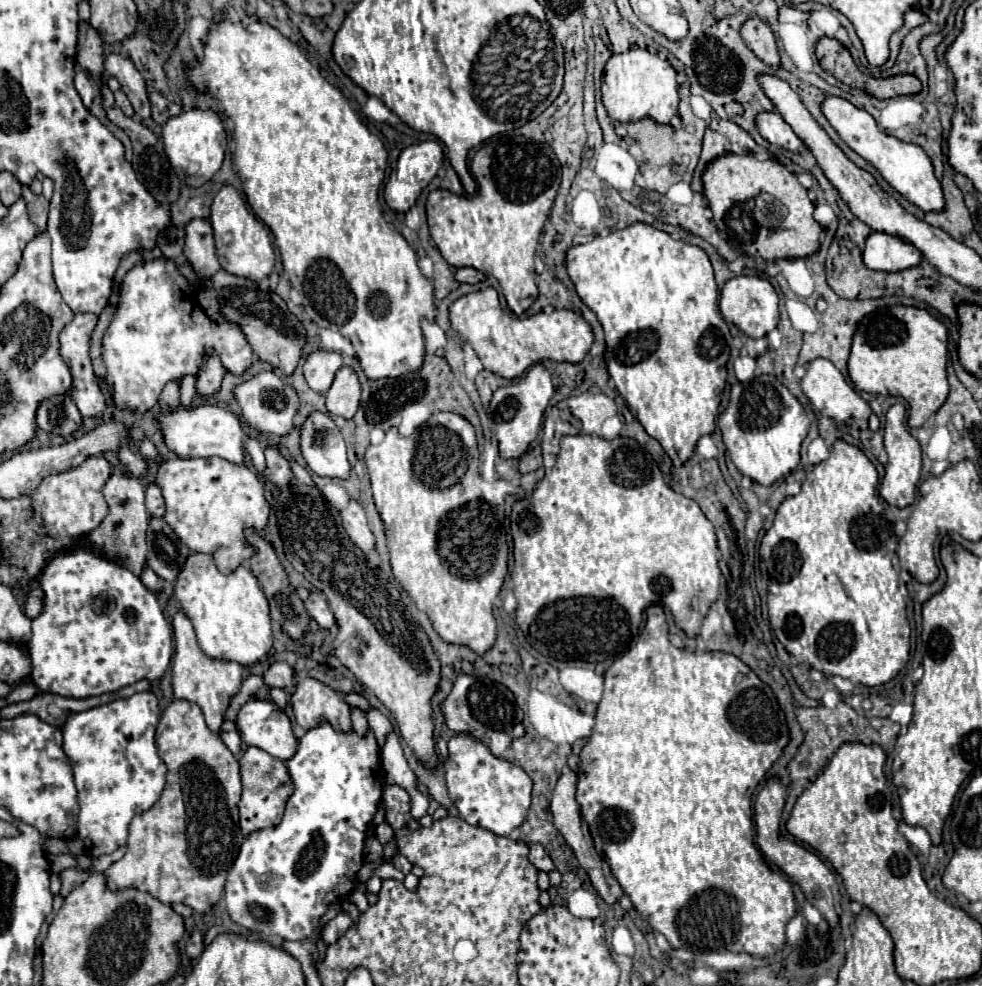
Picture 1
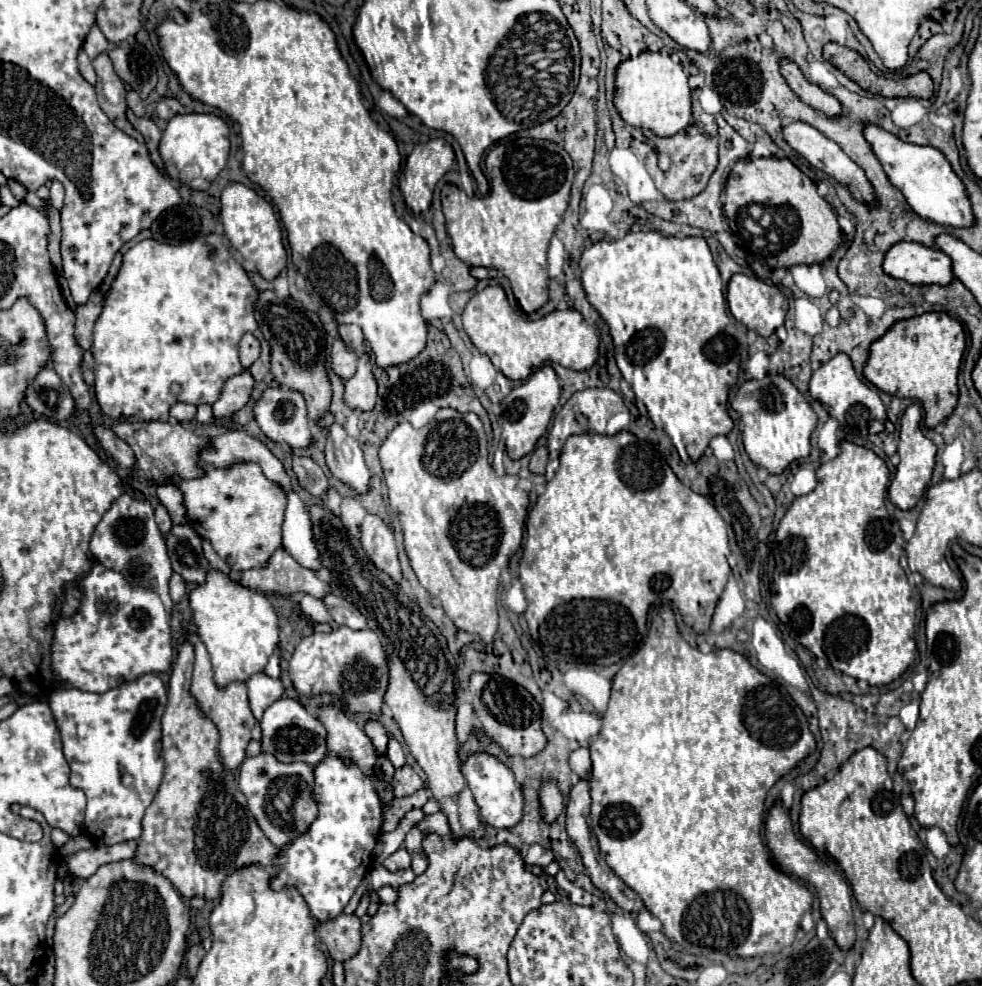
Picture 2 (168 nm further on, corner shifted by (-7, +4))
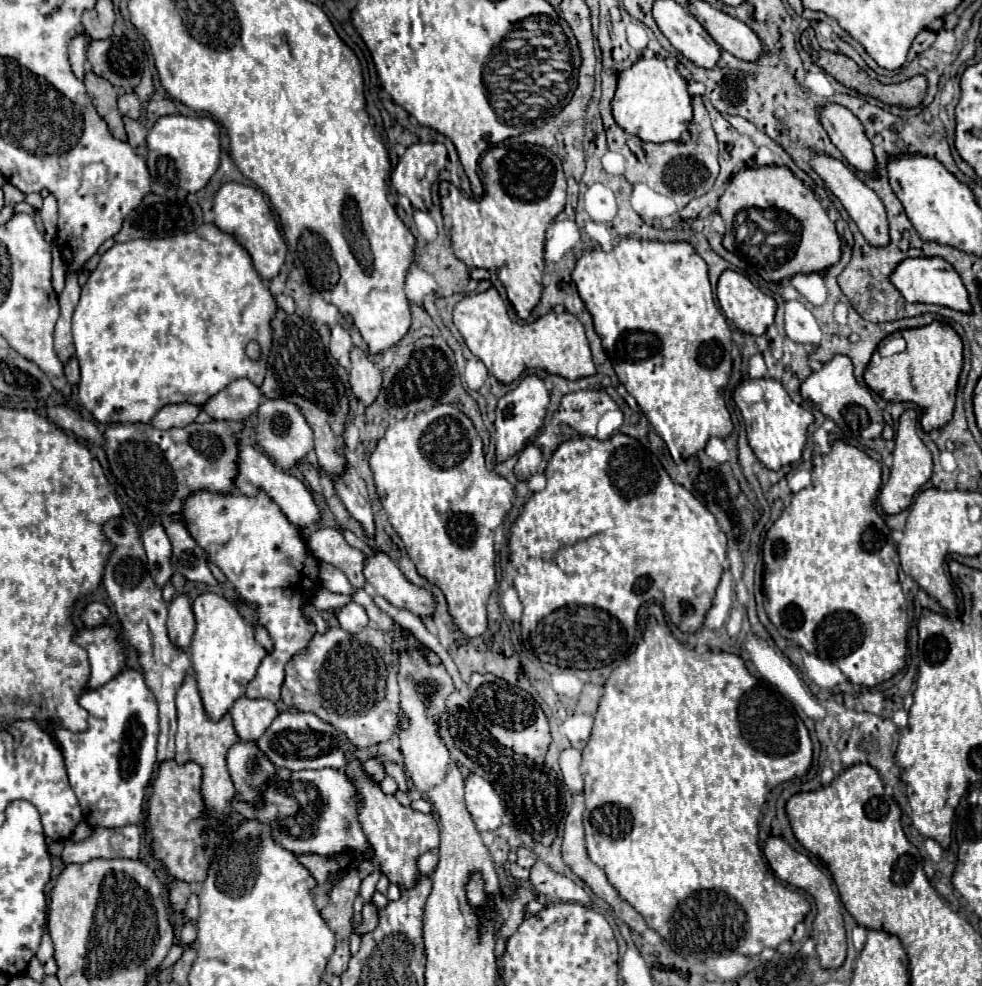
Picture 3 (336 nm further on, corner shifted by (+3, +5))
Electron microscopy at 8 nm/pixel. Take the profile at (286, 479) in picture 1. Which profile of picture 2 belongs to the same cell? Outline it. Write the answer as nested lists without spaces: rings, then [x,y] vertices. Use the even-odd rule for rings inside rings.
[[[294,456],[292,460],[292,470],[300,482],[300,486],[310,492],[312,496],[320,496],[326,492],[328,488],[328,480],[326,474],[322,472],[322,468],[312,462],[310,458],[302,458],[302,456]]]

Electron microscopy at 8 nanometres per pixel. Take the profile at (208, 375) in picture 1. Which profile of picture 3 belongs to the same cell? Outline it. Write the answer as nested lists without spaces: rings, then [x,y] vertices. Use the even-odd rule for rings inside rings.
[[[236,379],[226,389],[208,399],[202,409],[212,419],[226,421],[246,421],[250,415],[256,415],[260,405],[260,389],[248,379]]]

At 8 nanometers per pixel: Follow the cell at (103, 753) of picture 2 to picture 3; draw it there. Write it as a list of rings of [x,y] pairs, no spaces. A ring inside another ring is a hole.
[[[122,671],[100,689],[84,693],[80,697],[80,705],[88,711],[88,729],[84,733],[70,733],[58,727],[56,739],[60,741],[68,779],[80,801],[84,819],[92,827],[102,825],[108,829],[130,823],[138,825],[142,819],[146,785],[154,773],[156,763],[156,699],[138,671]]]

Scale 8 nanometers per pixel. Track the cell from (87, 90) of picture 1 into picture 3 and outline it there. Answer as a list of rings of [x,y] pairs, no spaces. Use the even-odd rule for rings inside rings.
[[[76,35],[70,39],[68,45],[68,55],[70,55],[70,65],[72,71],[78,79],[84,77],[84,69],[86,69],[86,37],[84,35]]]

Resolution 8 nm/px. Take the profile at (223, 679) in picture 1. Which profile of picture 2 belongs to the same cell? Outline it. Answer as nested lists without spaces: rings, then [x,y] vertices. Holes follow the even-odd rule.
[[[196,632],[188,634],[188,642],[194,646],[194,676],[192,676],[192,686],[190,692],[196,698],[198,706],[206,712],[206,716],[216,724],[216,728],[220,730],[220,758],[224,762],[226,768],[230,768],[232,772],[238,772],[238,766],[244,760],[244,750],[250,742],[250,730],[254,728],[256,720],[248,708],[248,696],[246,696],[246,684],[244,682],[230,682],[226,686],[218,686],[214,682],[214,672],[212,672],[212,664],[210,664],[210,656],[208,650],[204,646],[204,642],[198,638]]]

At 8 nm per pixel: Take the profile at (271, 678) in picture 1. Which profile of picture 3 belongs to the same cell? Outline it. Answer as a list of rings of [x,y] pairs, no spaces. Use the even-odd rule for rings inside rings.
[[[330,627],[324,635],[316,633],[308,645],[306,653],[296,655],[286,665],[286,681],[282,685],[282,701],[288,707],[296,707],[298,711],[310,711],[324,721],[330,721],[336,729],[348,735],[348,741],[360,749],[368,749],[372,745],[390,741],[400,729],[408,727],[408,719],[400,713],[400,689],[398,689],[398,661],[392,641],[374,627],[362,629],[362,633],[352,635],[340,627]],[[358,639],[358,645],[356,645]],[[358,655],[358,657],[356,657]],[[322,663],[324,663],[324,687],[320,687],[322,679]],[[378,683],[378,685],[376,685]]]

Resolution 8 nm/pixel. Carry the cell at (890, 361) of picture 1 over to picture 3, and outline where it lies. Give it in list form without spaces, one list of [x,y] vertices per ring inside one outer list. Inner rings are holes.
[[[934,321],[926,327],[898,331],[892,337],[902,337],[906,341],[906,351],[892,357],[880,357],[876,351],[864,373],[866,385],[884,401],[916,403],[922,409],[922,429],[926,433],[932,429],[942,429],[952,419],[958,379],[964,365],[964,347],[958,333],[950,325]]]

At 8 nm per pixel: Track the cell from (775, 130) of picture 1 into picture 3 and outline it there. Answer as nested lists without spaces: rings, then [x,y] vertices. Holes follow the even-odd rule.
[[[812,153],[810,165],[826,181],[828,189],[840,199],[840,203],[844,205],[844,209],[848,211],[852,221],[858,225],[858,229],[864,235],[864,239],[872,247],[888,245],[888,237],[890,237],[890,233],[888,233],[888,217],[886,217],[886,209],[884,209],[882,201],[878,199],[878,195],[870,187],[866,187],[842,161],[836,161],[836,159],[832,159],[828,155],[822,155],[822,153]]]

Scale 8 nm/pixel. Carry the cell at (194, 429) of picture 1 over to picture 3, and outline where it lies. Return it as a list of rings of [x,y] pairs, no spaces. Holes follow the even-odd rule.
[[[240,443],[238,449],[240,449],[240,459],[238,459],[240,473],[238,473],[238,477],[236,477],[236,489],[238,489],[240,493],[244,493],[244,495],[248,495],[248,497],[250,497],[250,495],[254,497],[256,493],[264,491],[266,495],[270,495],[270,497],[282,507],[282,511],[286,513],[288,521],[292,521],[296,527],[308,529],[308,527],[312,527],[312,525],[318,525],[318,521],[320,521],[320,509],[316,507],[316,503],[314,503],[314,499],[312,499],[312,493],[310,493],[310,489],[306,487],[304,481],[300,481],[300,479],[292,477],[290,473],[286,473],[284,469],[272,465],[272,461],[270,461],[264,453],[256,451],[256,449],[250,447],[250,445],[242,445],[242,443]]]

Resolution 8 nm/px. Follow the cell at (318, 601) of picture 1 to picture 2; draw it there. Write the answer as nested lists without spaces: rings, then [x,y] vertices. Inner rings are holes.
[[[330,592],[326,594],[326,598],[322,598],[322,602],[338,626],[348,626],[352,630],[366,628],[366,618],[360,614],[360,610],[354,604],[346,602],[344,598]]]

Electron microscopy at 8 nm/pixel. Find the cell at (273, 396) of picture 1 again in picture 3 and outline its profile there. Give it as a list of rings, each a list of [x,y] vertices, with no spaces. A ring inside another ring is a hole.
[[[268,399],[258,409],[258,425],[256,425],[256,441],[266,451],[266,455],[278,463],[282,469],[292,469],[300,459],[304,459],[312,449],[312,429],[304,421],[300,409],[284,399]]]

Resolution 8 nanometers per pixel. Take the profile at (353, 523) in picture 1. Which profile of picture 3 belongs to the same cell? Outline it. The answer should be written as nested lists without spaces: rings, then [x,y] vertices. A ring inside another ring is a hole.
[[[386,553],[366,557],[364,575],[366,581],[376,589],[376,593],[382,595],[390,605],[408,609],[422,621],[432,617],[432,613],[436,611],[436,597],[432,595],[432,591],[410,583]]]

